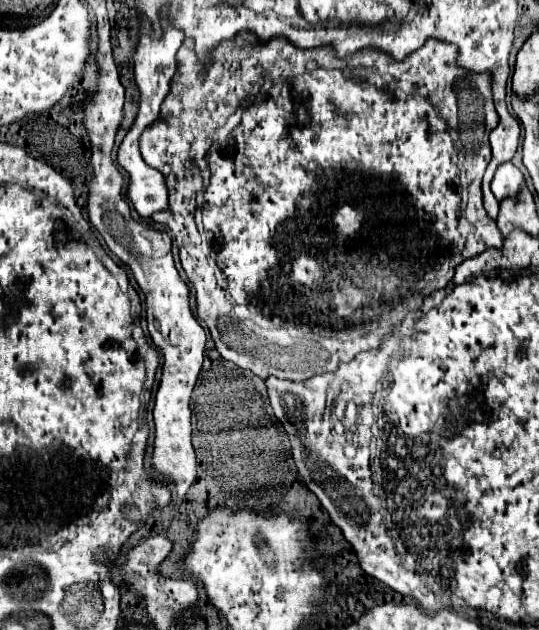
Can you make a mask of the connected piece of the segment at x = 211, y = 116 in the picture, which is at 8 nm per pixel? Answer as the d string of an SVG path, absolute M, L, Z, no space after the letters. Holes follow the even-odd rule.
M244 31L244 33L238 33L236 39L224 41L214 49L214 63L210 67L210 75L208 71L204 73L202 63L198 63L194 55L192 39L184 39L176 59L178 59L178 69L170 83L170 93L162 103L160 119L142 133L140 149L142 149L144 161L164 173L168 193L170 193L168 209L154 213L152 219L156 223L162 223L166 229L174 231L174 237L180 249L182 267L196 289L198 317L210 329L212 339L216 343L216 351L224 359L236 363L242 369L252 371L262 379L266 379L268 375L274 375L280 379L300 381L316 373L328 373L328 371L334 371L342 361L352 361L358 353L376 347L386 335L392 333L392 327L398 325L408 311L416 311L422 305L422 299L426 295L448 285L448 281L454 275L452 267L466 259L464 249L460 247L460 233L458 233L458 211L462 207L462 197L470 197L468 183L474 181L474 173L482 171L482 167L468 167L472 171L466 171L456 163L458 155L456 155L456 147L452 147L452 139L448 131L450 129L460 131L460 139L466 137L466 143L470 145L470 149L466 147L466 151L468 153L472 151L472 155L468 155L470 159L474 157L474 161L480 161L480 157L484 155L490 157L490 153L486 151L486 147L490 147L488 133L496 127L498 115L490 97L488 73L462 71L460 67L456 67L456 47L442 41L434 41L434 39L422 45L422 49L414 51L402 63L394 63L392 57L374 49L362 49L346 59L338 59L328 47L298 49L290 45L284 37L274 37L268 43L260 43L254 33ZM238 113L242 113L240 121L230 123L230 115L238 115ZM342 205L352 205L356 211L364 213L362 227L350 237L340 237L332 225L332 215ZM196 209L202 211L202 227L204 227L202 233L198 233L196 229L196 221L194 221ZM212 243L216 243L216 267L220 267L220 285L216 277L210 277L208 259L212 259ZM298 343L302 345L302 353L276 353L278 347L290 347Z

